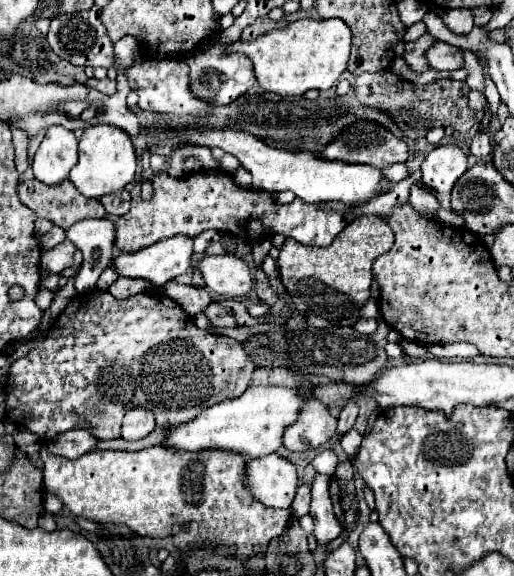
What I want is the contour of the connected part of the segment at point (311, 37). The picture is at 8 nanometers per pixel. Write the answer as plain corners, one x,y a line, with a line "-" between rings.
339,18
331,20
297,20
285,28
271,30
257,40
239,40
227,46
229,52
243,52
251,58
255,66
255,76
263,92
273,92
277,96
303,96
307,90
329,90
337,84
339,76
345,72
349,52
351,52
351,32
347,24

